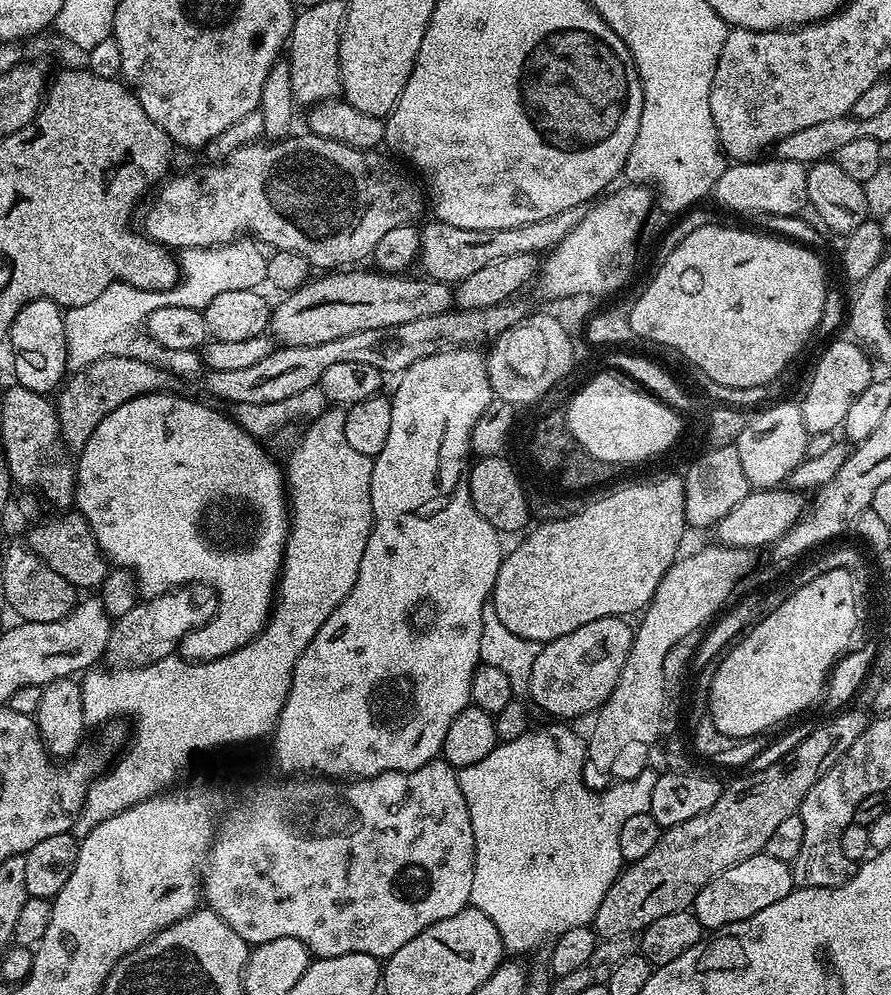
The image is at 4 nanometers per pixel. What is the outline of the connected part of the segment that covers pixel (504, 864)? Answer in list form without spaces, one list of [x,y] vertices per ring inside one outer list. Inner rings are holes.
[[[548,722],[552,724],[544,724],[541,728],[533,727],[526,734],[522,734],[522,738],[514,738],[514,742],[506,742],[505,744],[497,743],[494,750],[490,750],[490,754],[486,754],[486,758],[482,758],[482,762],[474,762],[474,766],[466,766],[459,769],[458,775],[460,777],[460,785],[462,786],[462,794],[466,798],[466,806],[470,810],[470,826],[474,830],[474,846],[476,847],[476,865],[474,866],[474,886],[470,886],[470,904],[471,907],[482,910],[486,914],[486,918],[490,918],[490,922],[494,922],[494,926],[498,926],[498,934],[502,934],[502,942],[504,943],[504,951],[508,954],[520,954],[516,952],[532,952],[544,939],[555,937],[557,934],[564,932],[567,928],[574,926],[588,926],[591,925],[592,920],[596,916],[598,906],[602,906],[602,898],[606,898],[606,890],[610,890],[610,886],[614,886],[614,882],[620,877],[622,869],[625,867],[624,859],[622,858],[622,850],[618,846],[618,837],[622,830],[622,822],[626,822],[626,818],[631,818],[633,814],[642,814],[650,810],[650,797],[654,790],[654,782],[656,781],[657,773],[640,772],[637,776],[632,776],[629,780],[620,780],[609,783],[608,787],[603,790],[593,790],[584,784],[584,762],[586,759],[586,744],[576,732],[571,732],[567,728],[567,723],[564,722]]]

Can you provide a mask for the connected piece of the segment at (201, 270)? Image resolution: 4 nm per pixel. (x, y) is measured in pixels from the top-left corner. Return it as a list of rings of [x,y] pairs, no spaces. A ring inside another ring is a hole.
[[[241,238],[213,248],[185,248],[178,256],[177,282],[165,292],[135,288],[119,282],[106,286],[106,290],[102,290],[102,294],[98,294],[94,302],[86,302],[86,306],[70,308],[64,312],[69,369],[72,372],[81,372],[86,366],[90,366],[90,362],[98,362],[107,356],[117,356],[139,358],[156,364],[159,368],[167,368],[176,378],[196,375],[199,377],[202,372],[201,353],[165,350],[157,340],[148,335],[148,316],[154,310],[166,306],[186,306],[202,310],[211,299],[226,290],[259,289],[266,281],[268,257],[277,250],[255,238]]]

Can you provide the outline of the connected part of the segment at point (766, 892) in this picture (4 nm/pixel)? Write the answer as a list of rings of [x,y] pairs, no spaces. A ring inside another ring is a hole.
[[[763,854],[751,856],[718,874],[698,894],[691,911],[695,912],[698,922],[705,930],[725,928],[734,922],[742,922],[746,918],[754,918],[758,910],[766,910],[766,906],[774,906],[774,902],[782,902],[794,890],[792,869],[789,864],[778,858],[770,858]]]

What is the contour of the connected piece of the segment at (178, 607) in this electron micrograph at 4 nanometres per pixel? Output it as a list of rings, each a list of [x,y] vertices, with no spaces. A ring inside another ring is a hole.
[[[185,586],[173,588],[170,592],[163,592],[160,596],[150,596],[137,602],[129,613],[124,614],[112,625],[110,642],[106,651],[107,659],[116,666],[139,666],[152,664],[173,655],[179,649],[182,638],[196,628],[201,628],[216,614],[216,593],[208,586]]]

